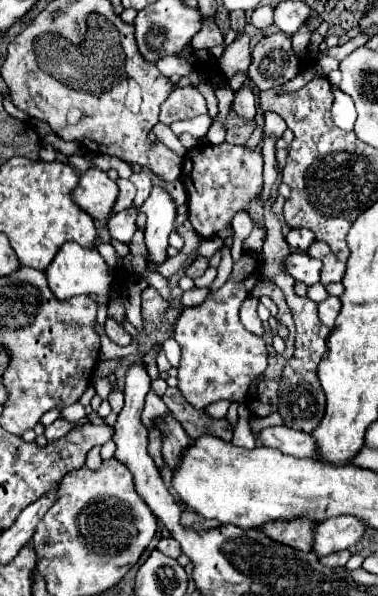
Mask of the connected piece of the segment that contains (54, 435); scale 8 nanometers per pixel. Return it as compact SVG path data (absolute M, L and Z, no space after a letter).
M57 419L55 423L51 423L51 425L45 427L45 437L47 437L47 441L57 441L57 439L65 437L73 427L77 427L81 423L87 423L87 419L81 419L79 423L67 423L63 419Z

